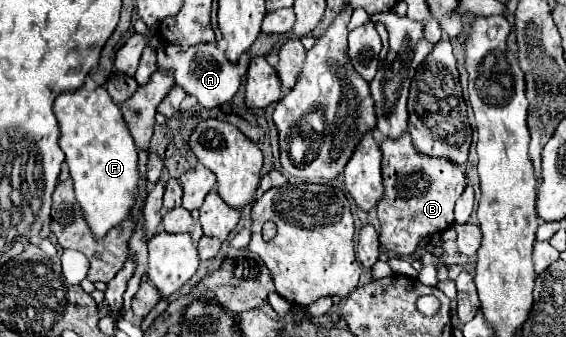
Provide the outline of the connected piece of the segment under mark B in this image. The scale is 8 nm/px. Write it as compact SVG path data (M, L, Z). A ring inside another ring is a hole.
M403 134L399 140L385 140L381 152L385 188L383 200L377 204L381 250L409 258L423 238L443 232L453 224L453 206L465 188L465 172L445 158L427 158L419 154L409 134Z

